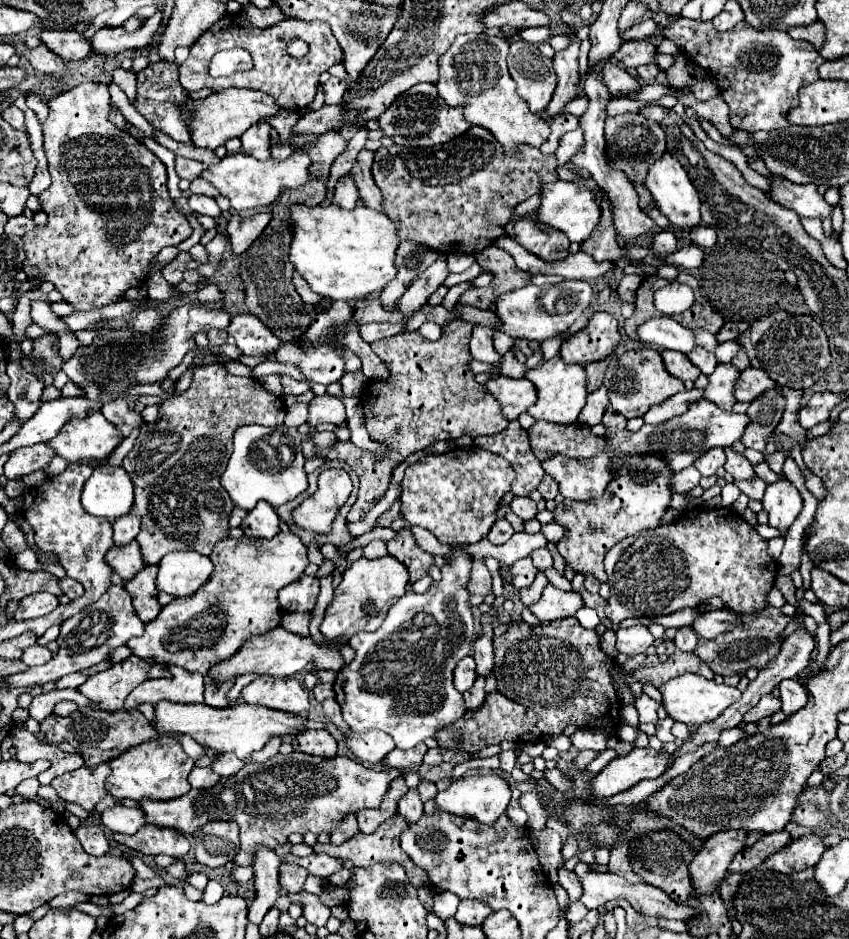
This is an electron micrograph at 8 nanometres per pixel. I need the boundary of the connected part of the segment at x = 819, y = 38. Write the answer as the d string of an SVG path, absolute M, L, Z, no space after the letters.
M816 22L816 24L810 24L810 26L804 26L804 28L792 28L788 32L794 40L806 40L810 44L814 44L814 48L818 50L822 44L824 44L824 24L822 22Z

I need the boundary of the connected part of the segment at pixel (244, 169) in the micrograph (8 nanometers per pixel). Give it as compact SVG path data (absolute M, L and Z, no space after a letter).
M292 150L292 154L286 160L252 160L252 156L246 156L242 152L238 154L226 154L220 164L210 166L202 172L202 178L206 178L210 184L214 184L222 196L230 200L230 206L238 212L244 210L264 210L266 206L274 204L280 198L280 192L286 188L298 188L312 180L310 174L312 160L308 158L308 152L304 150Z

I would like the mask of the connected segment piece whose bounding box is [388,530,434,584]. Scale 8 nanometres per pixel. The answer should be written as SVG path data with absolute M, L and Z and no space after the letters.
M400 530L394 540L388 542L388 552L398 558L410 572L410 584L420 580L424 574L428 574L430 564L434 562L434 556L420 550L408 530Z

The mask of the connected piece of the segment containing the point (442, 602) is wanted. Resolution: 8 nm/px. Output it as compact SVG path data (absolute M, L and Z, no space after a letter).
M454 548L444 558L440 582L434 582L424 594L406 592L388 610L378 630L350 638L356 658L338 672L334 692L352 732L382 730L406 750L464 716L464 700L452 680L456 664L470 654L474 642L474 616L466 588L470 568L472 556Z

